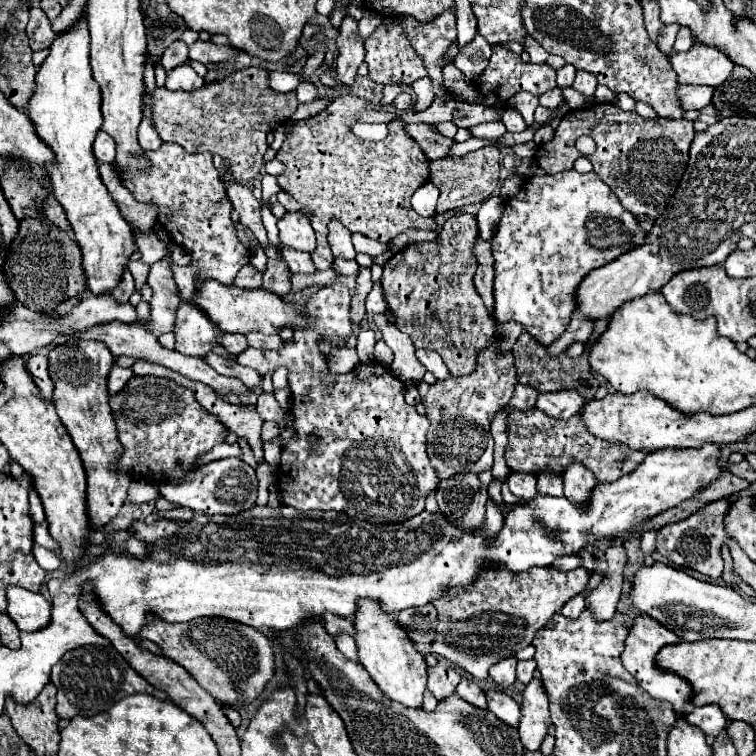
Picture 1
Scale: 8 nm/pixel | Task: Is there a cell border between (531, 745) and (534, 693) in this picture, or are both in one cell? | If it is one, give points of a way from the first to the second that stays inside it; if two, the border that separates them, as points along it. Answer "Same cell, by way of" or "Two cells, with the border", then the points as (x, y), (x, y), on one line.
Same cell, by way of (528, 735)

